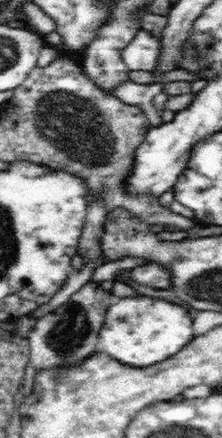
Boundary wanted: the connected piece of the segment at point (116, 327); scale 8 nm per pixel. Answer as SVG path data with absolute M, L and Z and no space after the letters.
M143 294L120 297L116 302L106 307L104 319L104 325L100 329L99 352L110 355L122 365L127 363L127 366L144 368L152 366L155 362L164 362L171 355L179 353L194 338L194 319L189 316L187 308L169 300L163 300L163 298L153 298Z

